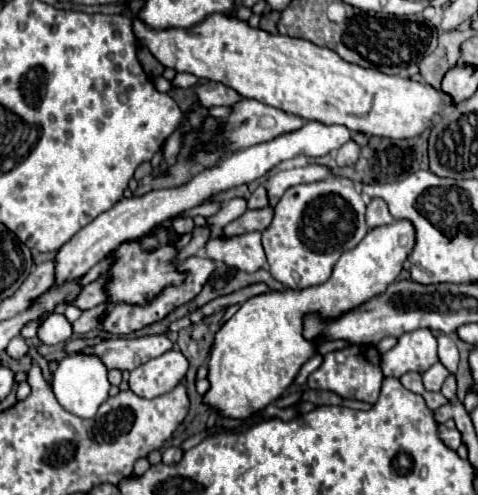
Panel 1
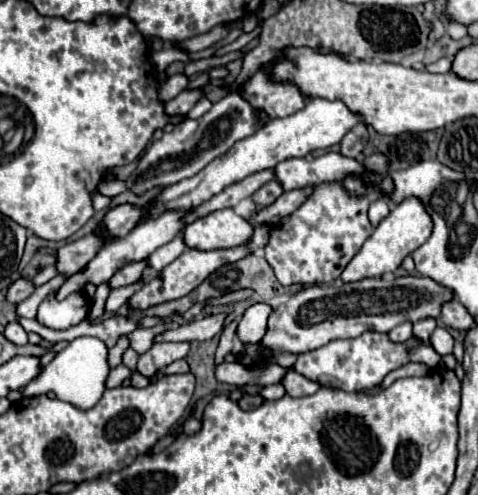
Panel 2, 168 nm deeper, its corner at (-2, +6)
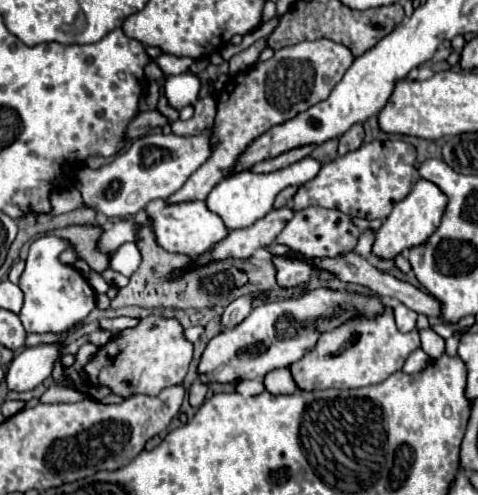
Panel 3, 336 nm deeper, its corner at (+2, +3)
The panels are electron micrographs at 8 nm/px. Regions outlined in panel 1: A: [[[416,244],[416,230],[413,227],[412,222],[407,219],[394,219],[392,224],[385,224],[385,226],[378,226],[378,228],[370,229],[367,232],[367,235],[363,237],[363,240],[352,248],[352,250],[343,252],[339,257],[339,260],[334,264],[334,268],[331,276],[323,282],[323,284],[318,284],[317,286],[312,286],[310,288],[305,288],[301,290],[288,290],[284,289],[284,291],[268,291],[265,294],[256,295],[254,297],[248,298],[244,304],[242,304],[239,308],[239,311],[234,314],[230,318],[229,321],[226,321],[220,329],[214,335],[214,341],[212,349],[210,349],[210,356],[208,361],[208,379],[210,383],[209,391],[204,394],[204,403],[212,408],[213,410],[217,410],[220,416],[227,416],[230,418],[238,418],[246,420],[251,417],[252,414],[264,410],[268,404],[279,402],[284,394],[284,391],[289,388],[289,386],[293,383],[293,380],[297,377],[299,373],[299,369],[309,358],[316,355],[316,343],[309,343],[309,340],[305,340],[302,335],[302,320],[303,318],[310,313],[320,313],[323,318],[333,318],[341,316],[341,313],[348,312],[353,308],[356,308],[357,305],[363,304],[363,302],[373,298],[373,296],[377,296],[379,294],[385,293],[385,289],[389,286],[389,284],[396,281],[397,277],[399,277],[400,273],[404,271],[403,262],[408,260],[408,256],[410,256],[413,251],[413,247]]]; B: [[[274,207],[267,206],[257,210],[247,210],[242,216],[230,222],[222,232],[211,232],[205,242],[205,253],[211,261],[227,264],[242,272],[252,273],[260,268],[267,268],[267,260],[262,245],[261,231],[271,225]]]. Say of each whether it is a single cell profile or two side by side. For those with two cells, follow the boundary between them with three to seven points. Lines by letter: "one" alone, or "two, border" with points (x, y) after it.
A: one
B: two, border (220, 232), (226, 236), (253, 230), (257, 230), (260, 233)

